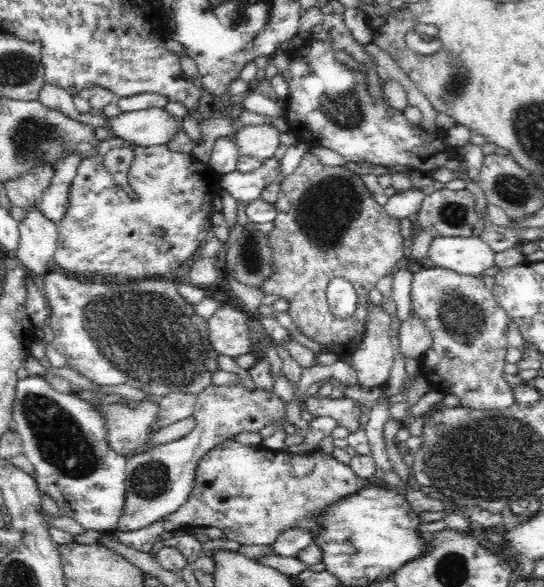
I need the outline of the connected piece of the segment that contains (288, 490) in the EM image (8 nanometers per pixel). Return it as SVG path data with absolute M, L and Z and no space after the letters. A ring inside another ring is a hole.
M226 440L220 446L212 448L206 456L199 460L195 468L192 492L186 503L180 506L177 512L172 512L172 514L164 516L164 519L153 522L150 526L140 530L120 531L120 529L112 529L106 533L115 536L124 546L148 553L163 532L181 533L194 526L220 528L225 538L234 540L241 545L256 544L256 546L262 546L264 544L264 546L268 546L268 544L273 545L276 542L277 536L294 527L312 531L312 535L316 536L321 528L315 520L318 516L324 516L326 508L330 508L340 498L348 498L352 494L358 494L361 488L368 485L384 487L384 483L376 479L356 476L350 465L338 461L332 457L332 454L324 453L322 450L306 454L288 453L285 449L276 451L263 447L250 448L250 446L240 444L236 440Z

